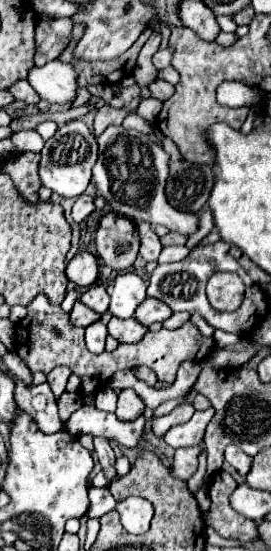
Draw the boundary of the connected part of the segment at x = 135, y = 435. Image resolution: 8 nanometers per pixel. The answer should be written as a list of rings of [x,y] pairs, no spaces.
[[[82,406],[68,418],[64,428],[72,436],[102,436],[126,448],[136,448],[144,434],[144,418],[140,416],[138,420],[122,422],[116,414],[106,414],[94,406]]]

